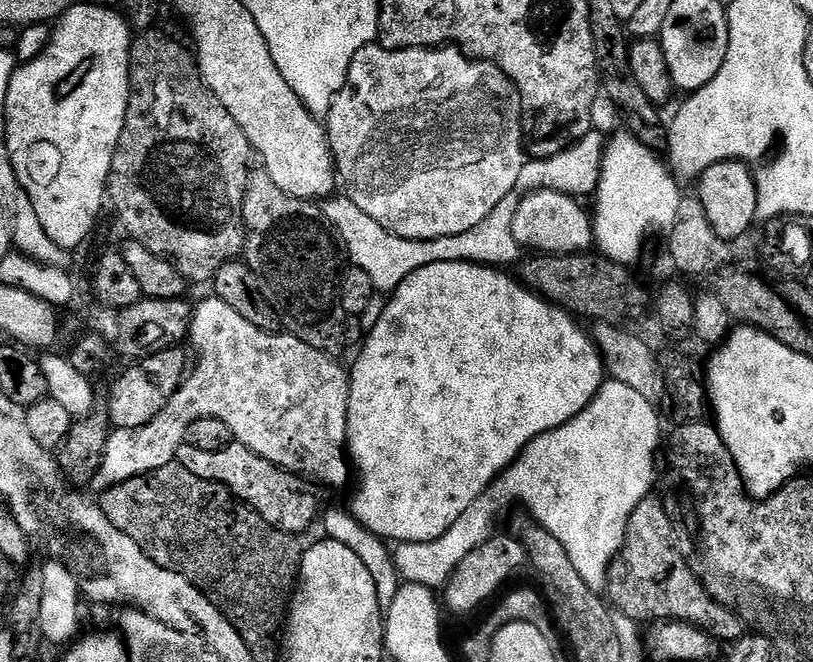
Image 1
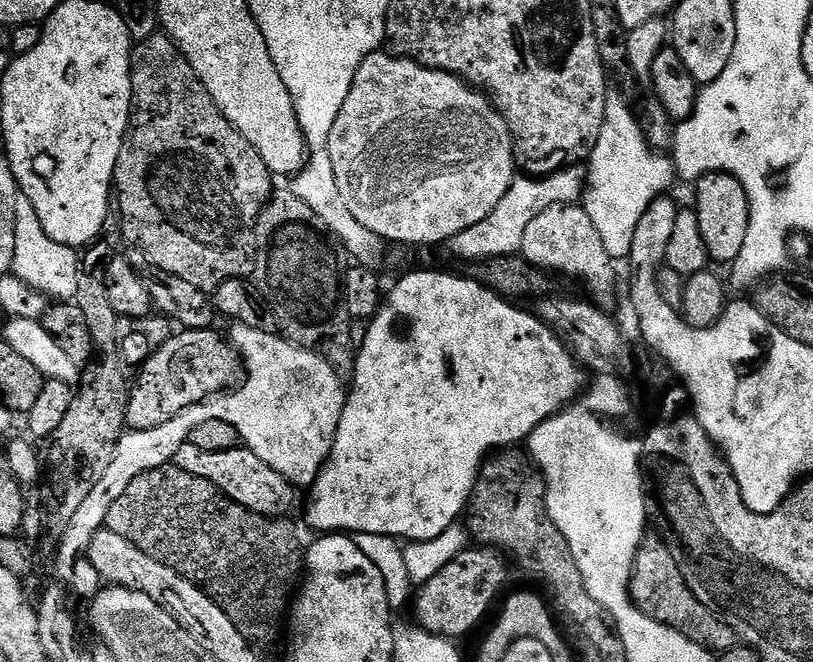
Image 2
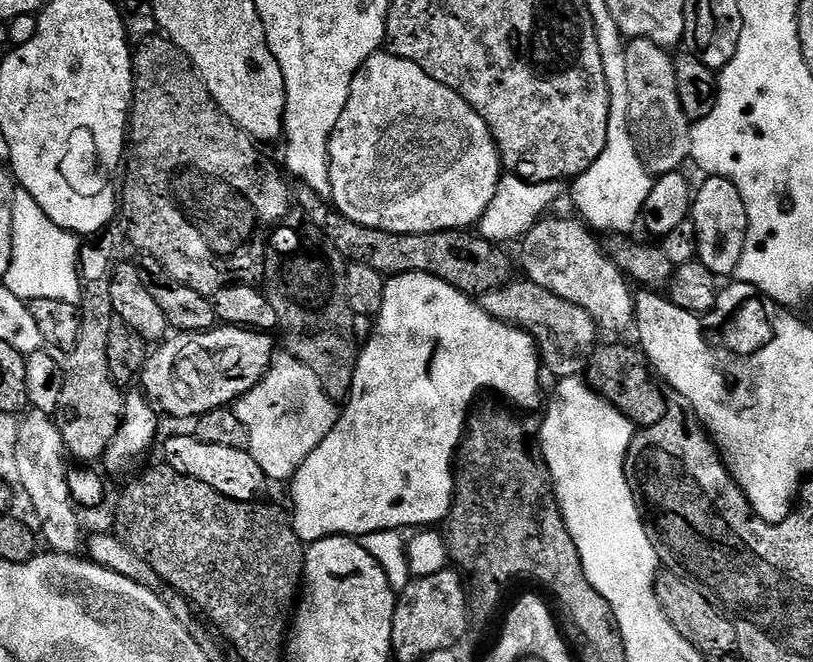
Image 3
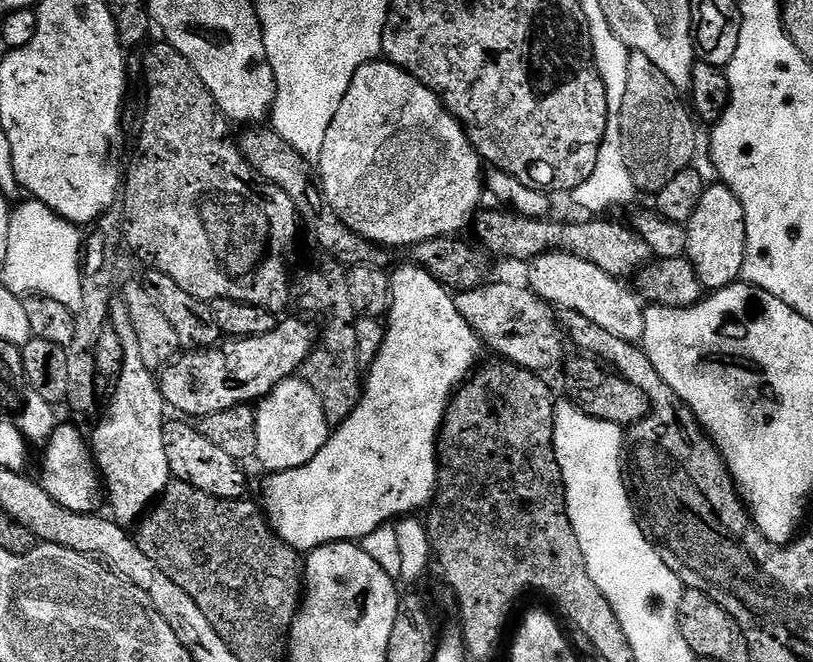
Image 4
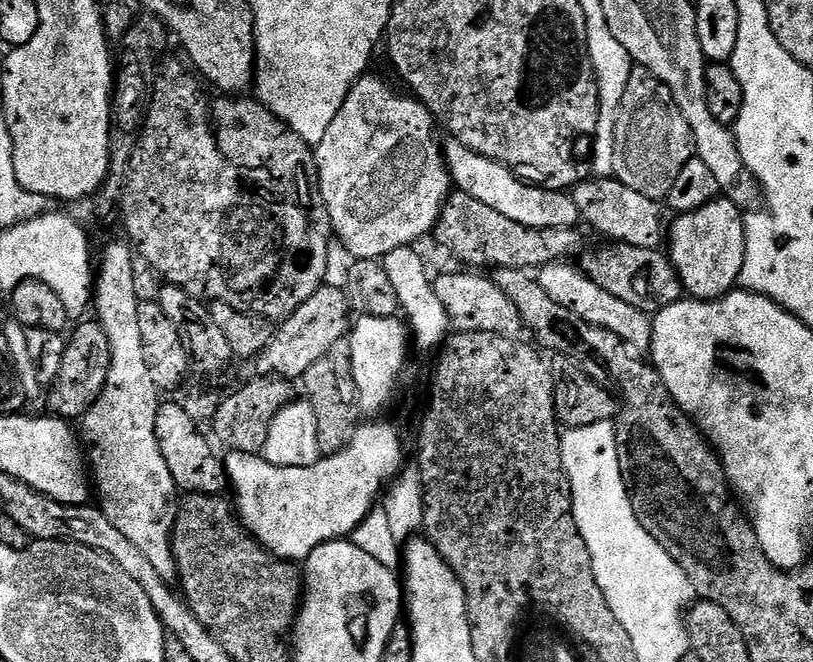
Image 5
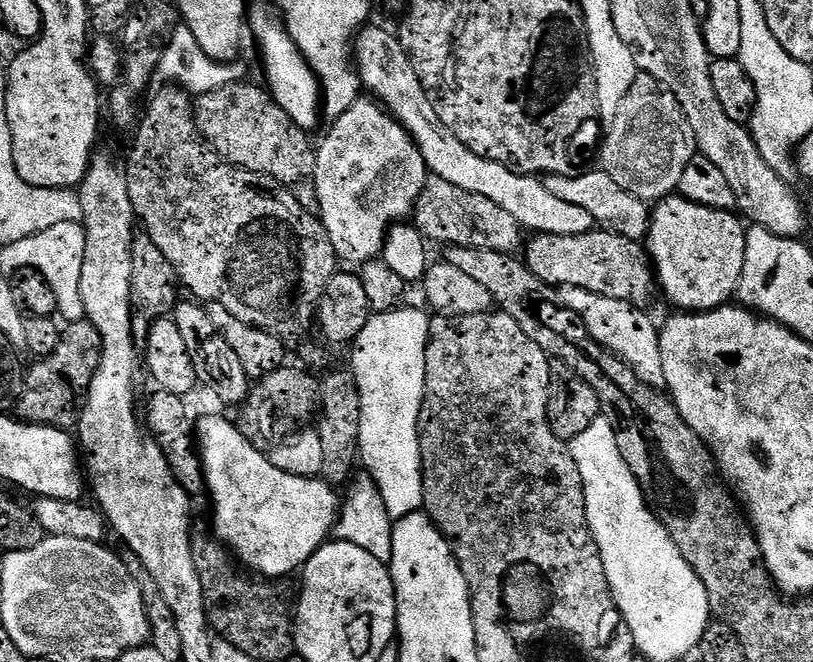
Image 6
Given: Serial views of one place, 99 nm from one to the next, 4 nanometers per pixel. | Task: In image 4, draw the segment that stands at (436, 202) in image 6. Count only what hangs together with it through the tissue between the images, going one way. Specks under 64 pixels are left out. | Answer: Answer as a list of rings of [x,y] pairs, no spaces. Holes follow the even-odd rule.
[[[477,211],[474,216],[477,236],[475,239],[478,241],[479,247],[493,257],[505,256],[508,260],[531,262],[547,252],[569,252],[586,262],[594,262],[594,266],[598,266],[598,270],[606,270],[606,274],[617,278],[635,277],[636,273],[653,259],[650,246],[646,246],[646,242],[636,232],[635,227],[628,225],[627,228],[626,225],[619,224],[616,220],[608,220],[612,218],[584,218],[588,220],[580,220],[577,224],[559,224],[558,221],[552,220],[553,218],[533,218],[519,214],[507,216],[504,212],[484,211]]]

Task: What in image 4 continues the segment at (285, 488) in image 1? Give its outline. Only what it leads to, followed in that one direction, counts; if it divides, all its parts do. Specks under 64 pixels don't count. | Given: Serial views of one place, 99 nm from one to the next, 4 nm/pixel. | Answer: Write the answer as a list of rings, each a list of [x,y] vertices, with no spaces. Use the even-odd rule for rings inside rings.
[[[172,418],[164,425],[166,462],[170,462],[173,477],[214,498],[243,500],[249,495],[248,476],[243,472],[241,461],[230,458],[219,446],[214,446],[201,434],[195,423]],[[176,419],[176,420],[172,420]],[[184,423],[184,424],[183,424]]]

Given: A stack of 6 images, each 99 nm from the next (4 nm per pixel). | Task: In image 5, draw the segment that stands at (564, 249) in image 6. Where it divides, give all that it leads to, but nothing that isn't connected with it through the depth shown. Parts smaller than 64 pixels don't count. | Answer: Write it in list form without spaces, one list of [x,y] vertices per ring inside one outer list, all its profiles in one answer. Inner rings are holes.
[[[615,242],[607,245],[601,252],[585,251],[579,257],[578,267],[586,273],[595,284],[602,286],[614,298],[622,298],[634,310],[642,310],[649,314],[660,312],[664,308],[675,308],[681,303],[680,295],[685,295],[684,283],[680,274],[672,264],[671,255],[660,248],[643,248]]]

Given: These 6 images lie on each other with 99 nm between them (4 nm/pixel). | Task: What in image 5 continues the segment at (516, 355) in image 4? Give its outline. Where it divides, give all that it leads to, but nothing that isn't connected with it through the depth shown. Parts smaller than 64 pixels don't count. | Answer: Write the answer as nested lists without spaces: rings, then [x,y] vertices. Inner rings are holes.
[[[475,271],[448,272],[445,276],[436,276],[434,287],[448,319],[461,332],[493,332],[499,336],[513,338],[525,331],[526,325],[520,316],[518,306],[497,286],[495,279],[475,276]]]

